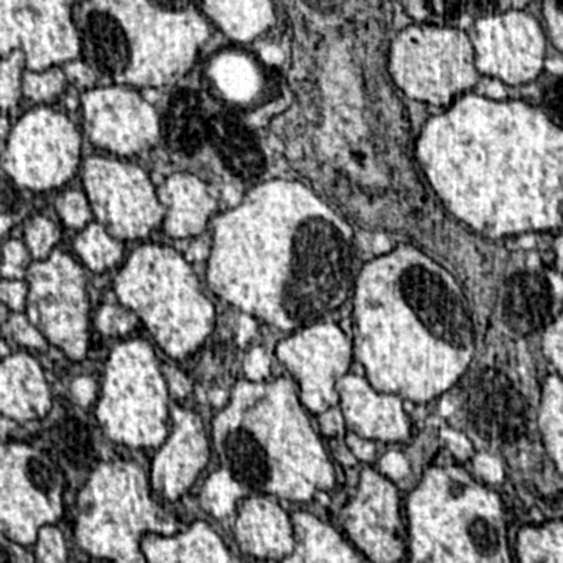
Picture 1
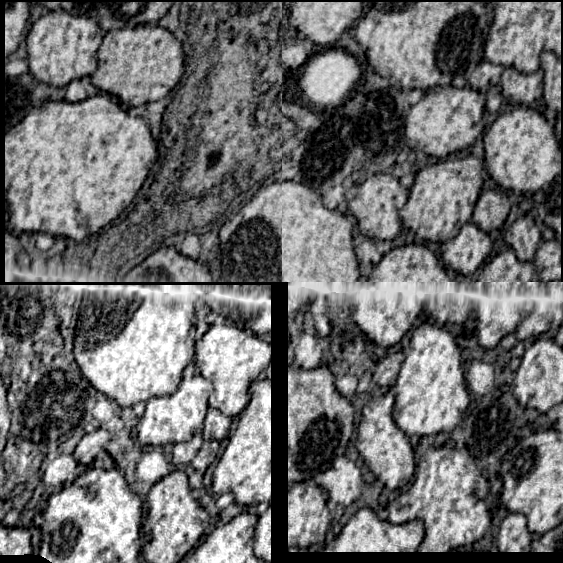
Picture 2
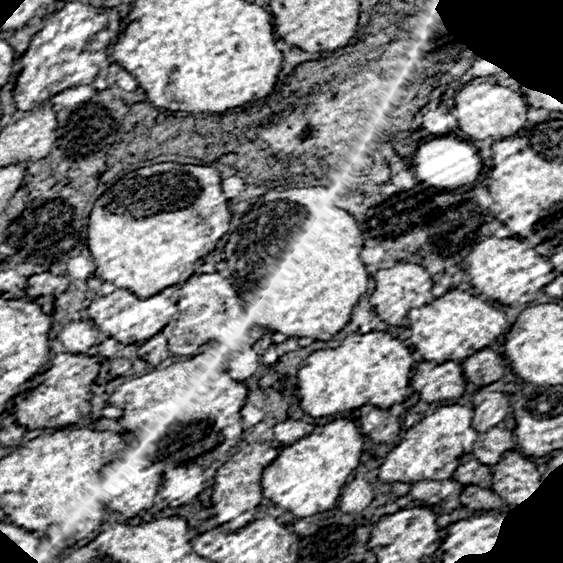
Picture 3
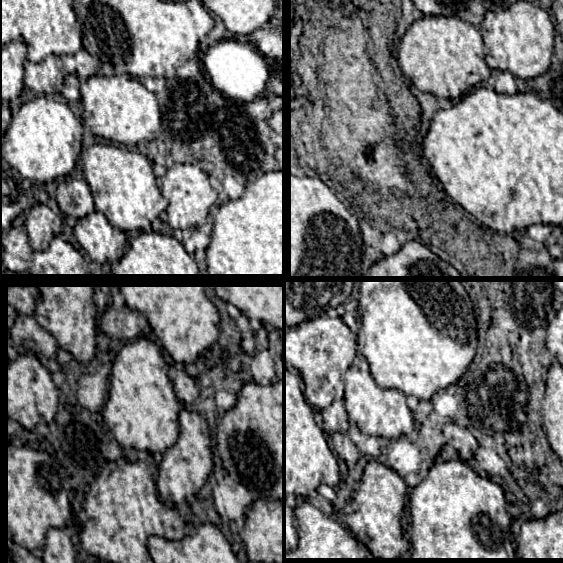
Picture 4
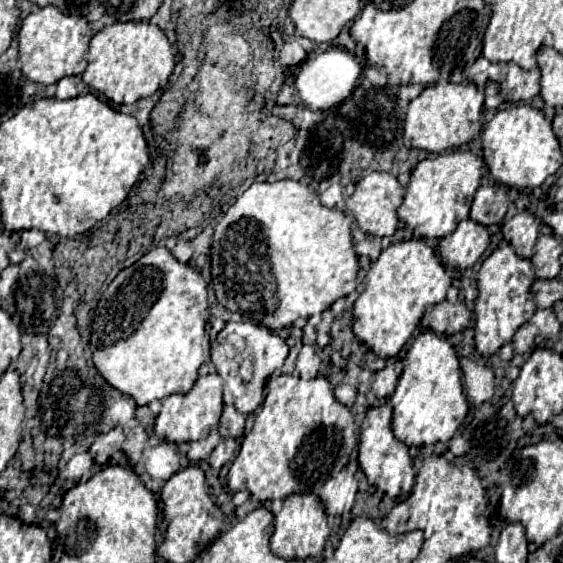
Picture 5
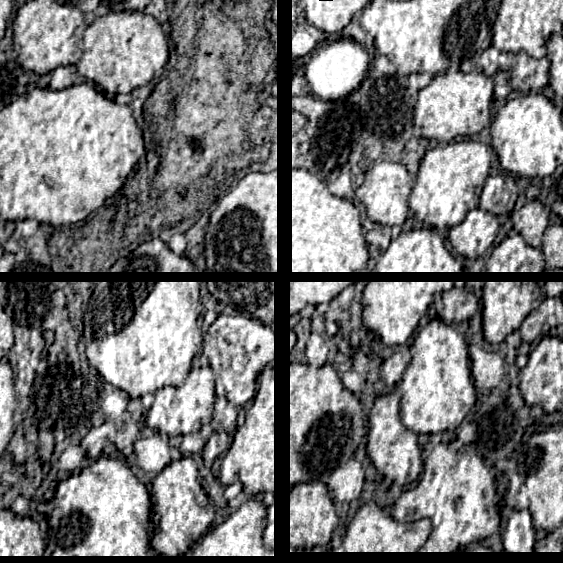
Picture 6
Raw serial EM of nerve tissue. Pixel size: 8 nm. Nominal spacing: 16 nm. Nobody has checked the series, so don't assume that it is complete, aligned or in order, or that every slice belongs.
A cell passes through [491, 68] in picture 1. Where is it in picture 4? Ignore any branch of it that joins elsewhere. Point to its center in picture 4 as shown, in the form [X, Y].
[519, 40]

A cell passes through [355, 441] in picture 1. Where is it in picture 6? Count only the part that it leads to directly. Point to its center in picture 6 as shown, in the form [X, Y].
[190, 444]

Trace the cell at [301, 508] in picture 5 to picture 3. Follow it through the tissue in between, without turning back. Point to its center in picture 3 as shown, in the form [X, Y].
[126, 486]

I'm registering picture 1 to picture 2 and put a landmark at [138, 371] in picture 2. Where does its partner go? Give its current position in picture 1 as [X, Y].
[409, 368]

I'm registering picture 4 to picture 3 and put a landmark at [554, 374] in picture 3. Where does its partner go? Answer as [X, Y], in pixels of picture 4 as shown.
[16, 157]

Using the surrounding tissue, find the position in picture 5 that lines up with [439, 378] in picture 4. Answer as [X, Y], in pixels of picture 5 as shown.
[127, 383]

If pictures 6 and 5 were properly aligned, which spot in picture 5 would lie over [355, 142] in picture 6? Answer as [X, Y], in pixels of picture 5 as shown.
[345, 152]

